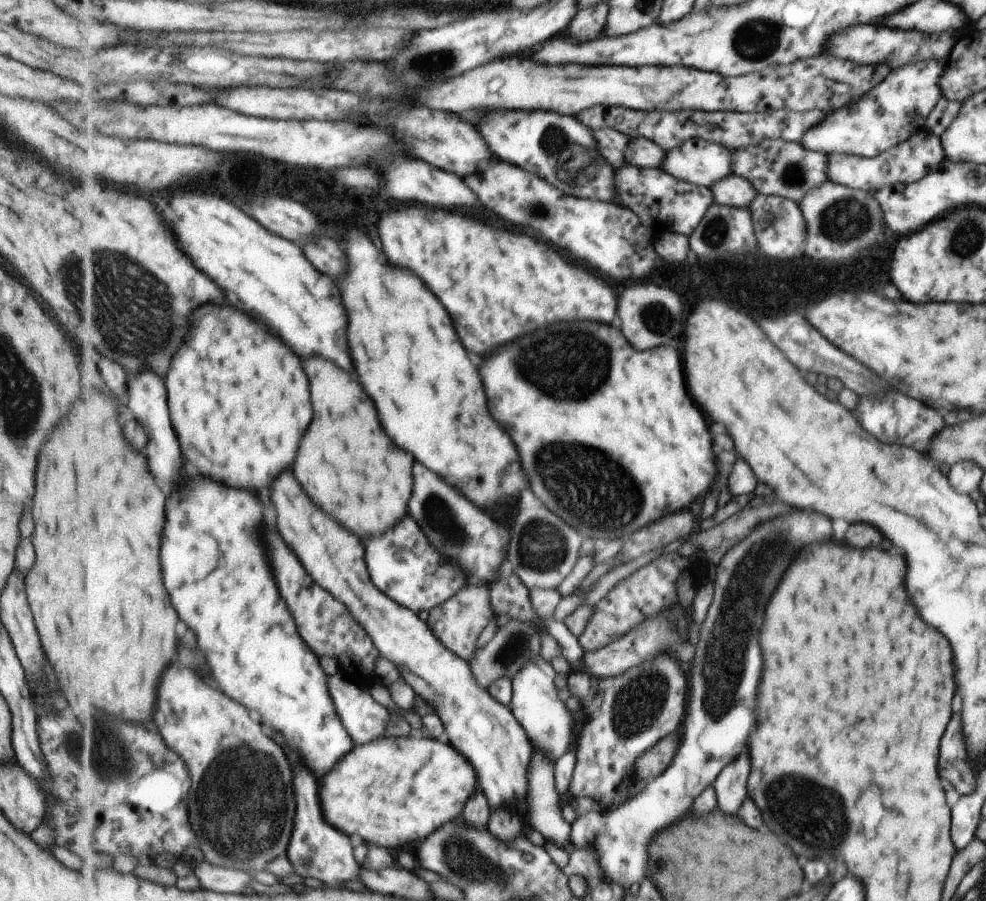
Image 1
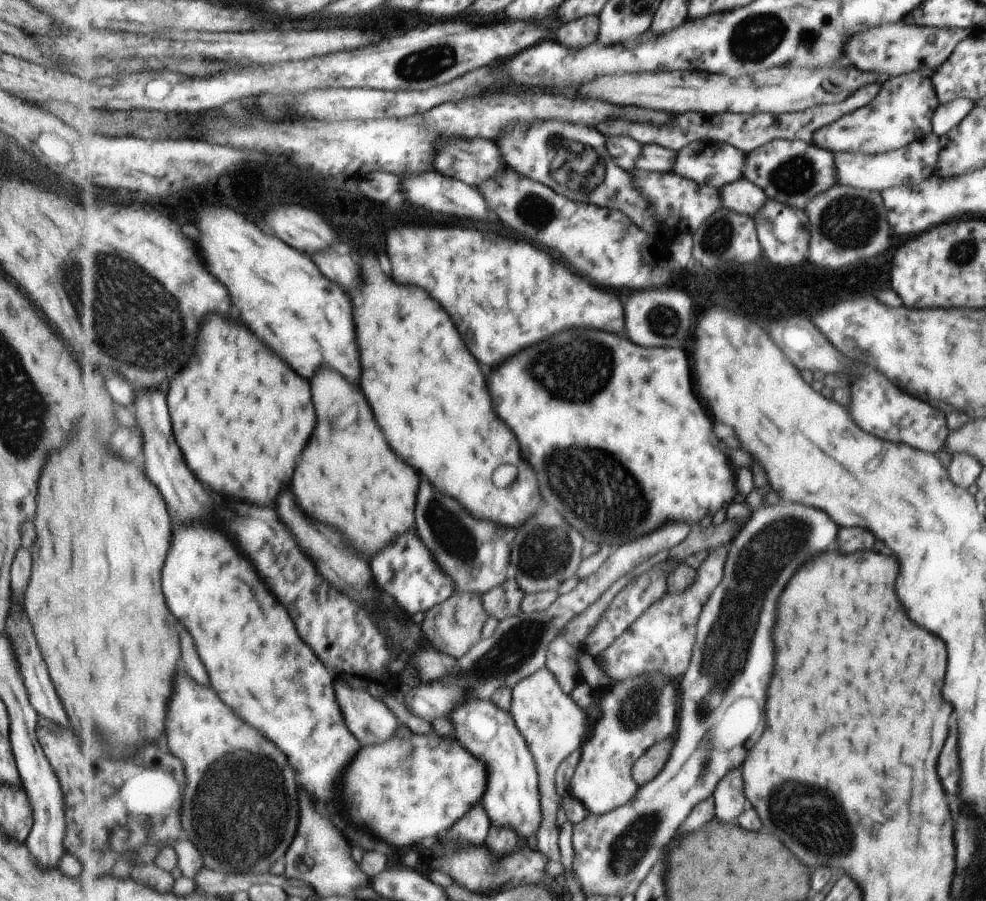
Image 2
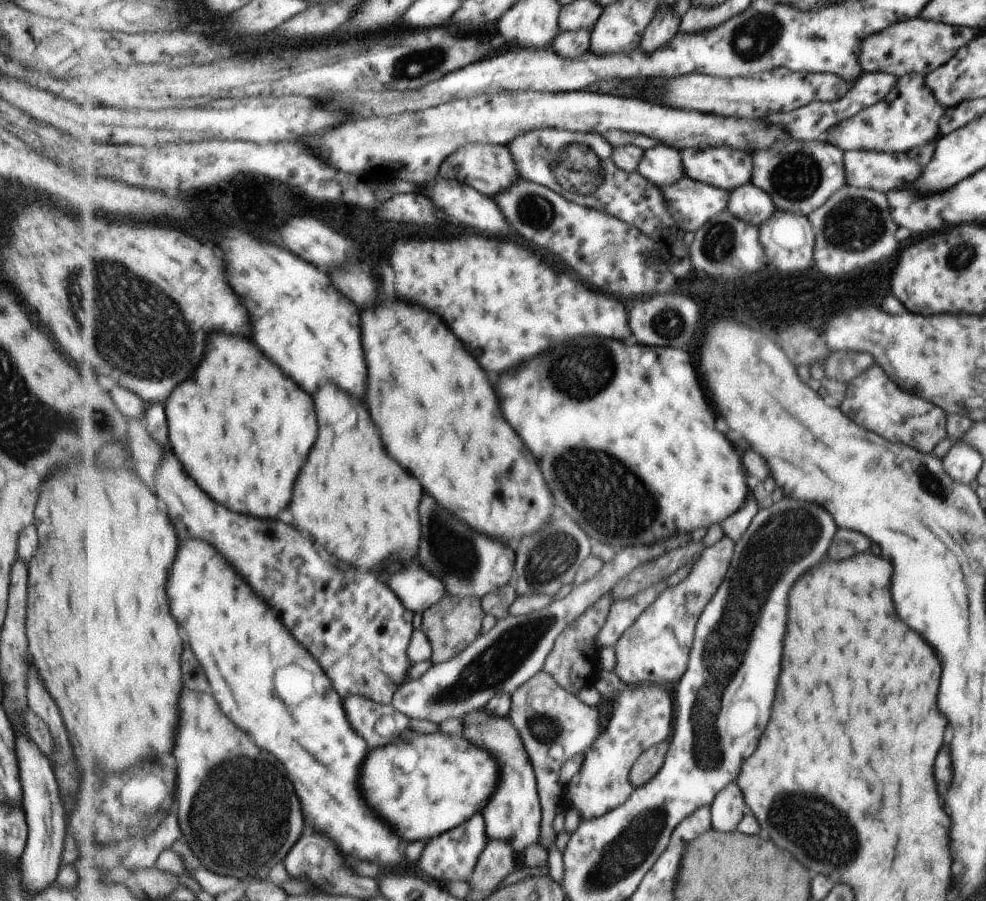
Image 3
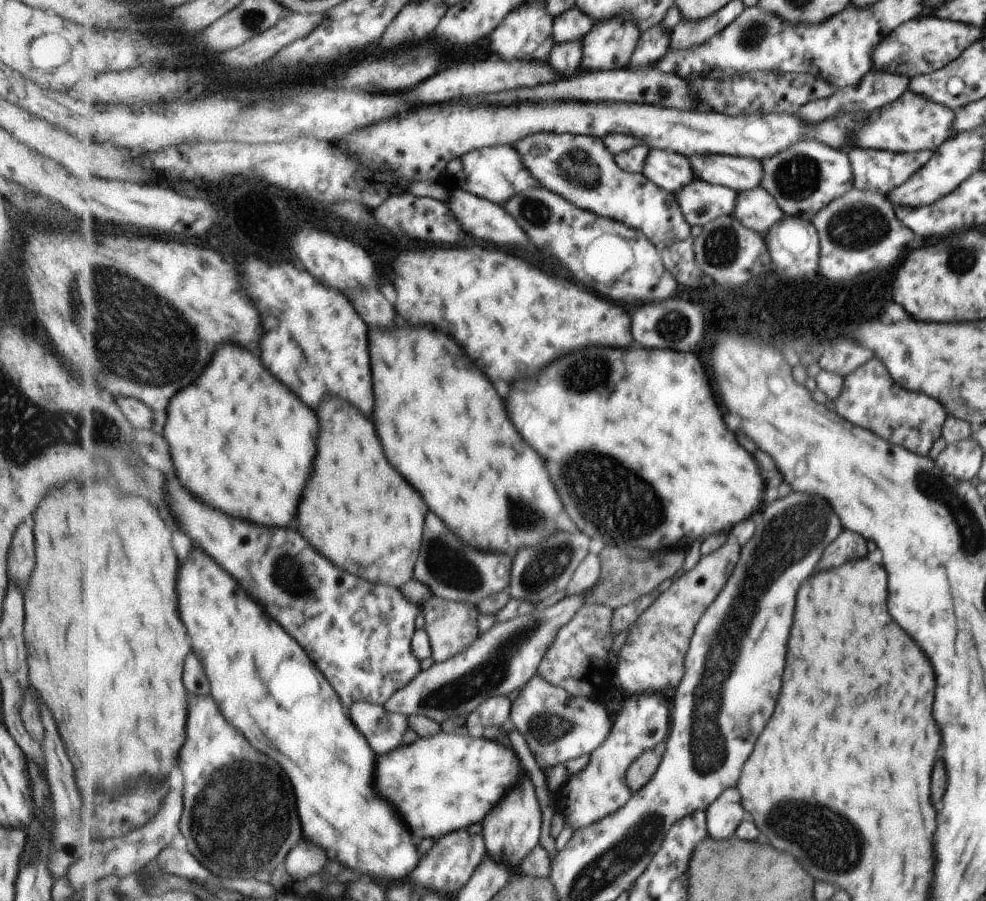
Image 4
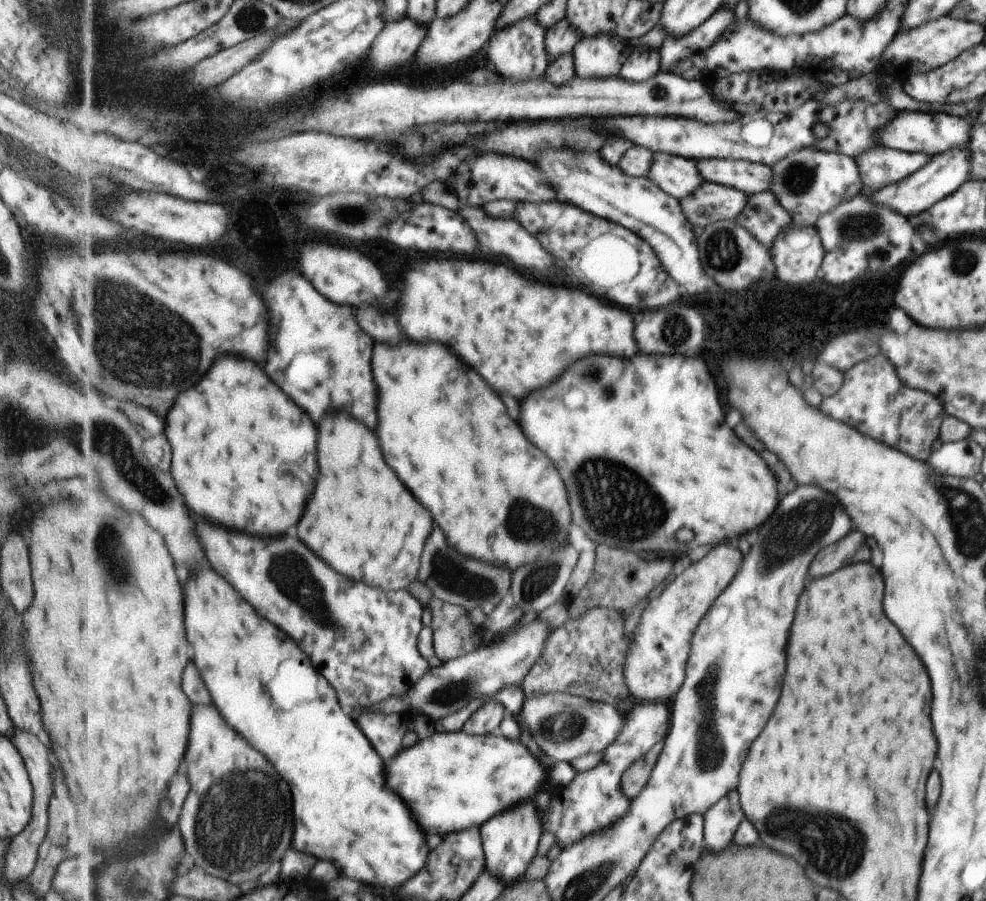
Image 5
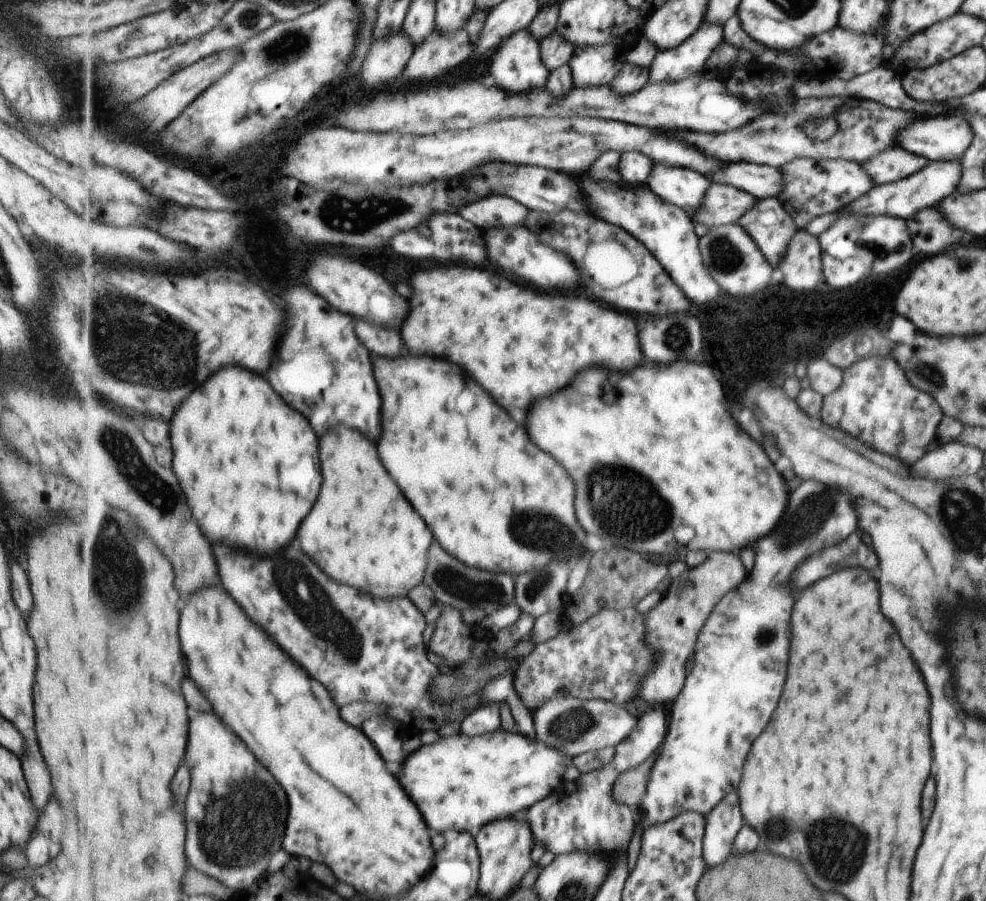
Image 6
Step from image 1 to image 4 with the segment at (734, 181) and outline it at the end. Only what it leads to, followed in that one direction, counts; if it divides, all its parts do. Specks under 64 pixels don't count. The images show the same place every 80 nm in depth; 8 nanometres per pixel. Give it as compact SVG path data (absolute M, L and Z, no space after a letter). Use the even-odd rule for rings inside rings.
M757 185L754 189L743 191L738 198L734 215L748 228L757 231L762 238L784 214L779 210L775 199Z

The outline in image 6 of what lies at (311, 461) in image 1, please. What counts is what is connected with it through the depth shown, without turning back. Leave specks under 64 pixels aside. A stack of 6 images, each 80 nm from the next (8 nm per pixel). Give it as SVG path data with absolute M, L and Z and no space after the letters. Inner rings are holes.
M333 426L327 430L327 434L323 436L323 446L321 446L321 454L323 454L323 490L319 494L319 502L315 502L315 510L311 510L311 514L307 516L307 522L303 522L303 530L299 530L299 542L303 546L303 550L335 580L351 584L355 588L361 588L373 596L379 598L393 598L393 596L405 596L411 588L415 588L419 582L424 582L425 568L429 565L429 546L433 542L433 530L429 528L429 524L423 520L423 516L419 516L419 512L413 508L413 504L405 498L405 494L401 492L401 488L397 486L397 482L391 478L391 474L387 472L387 468L383 466L381 458L379 458L379 450L377 444L371 442L369 438L365 438L361 432L351 430L347 426Z

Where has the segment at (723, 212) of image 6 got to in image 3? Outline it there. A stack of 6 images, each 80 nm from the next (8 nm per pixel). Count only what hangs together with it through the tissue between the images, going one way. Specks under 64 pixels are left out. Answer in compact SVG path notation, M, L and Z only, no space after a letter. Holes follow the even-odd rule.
M686 174L672 185L659 185L667 203L671 203L671 212L676 224L685 232L697 232L714 216L728 210L730 206L730 191L699 182Z

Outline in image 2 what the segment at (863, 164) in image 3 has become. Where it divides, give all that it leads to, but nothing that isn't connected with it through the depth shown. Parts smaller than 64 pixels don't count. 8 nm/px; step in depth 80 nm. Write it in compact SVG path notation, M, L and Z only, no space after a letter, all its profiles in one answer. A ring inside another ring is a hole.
M930 132L925 137L911 141L904 147L884 153L864 155L842 152L833 154L837 184L878 192L897 185L917 184L934 172L940 149L938 139L935 133Z

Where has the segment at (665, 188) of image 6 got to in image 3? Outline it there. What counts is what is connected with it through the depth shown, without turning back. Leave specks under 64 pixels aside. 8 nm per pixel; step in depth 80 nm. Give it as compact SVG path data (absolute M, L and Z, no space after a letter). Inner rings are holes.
M663 144L645 152L639 165L639 172L657 186L672 185L686 174L681 152L675 147Z

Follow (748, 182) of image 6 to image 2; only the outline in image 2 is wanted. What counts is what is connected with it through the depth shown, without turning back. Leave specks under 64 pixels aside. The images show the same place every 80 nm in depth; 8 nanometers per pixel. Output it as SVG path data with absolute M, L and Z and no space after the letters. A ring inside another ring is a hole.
M693 142L679 150L674 172L715 189L745 177L746 153L723 142Z

